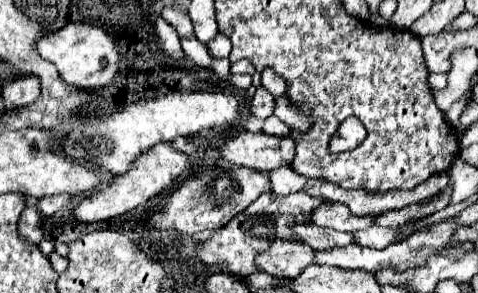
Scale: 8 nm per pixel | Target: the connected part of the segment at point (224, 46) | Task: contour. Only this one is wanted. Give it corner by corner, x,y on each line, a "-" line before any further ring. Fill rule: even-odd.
217,35
213,41
207,43
207,49
209,49
209,55
213,59
227,59
229,57
229,51
231,51
231,41
225,39
225,35

